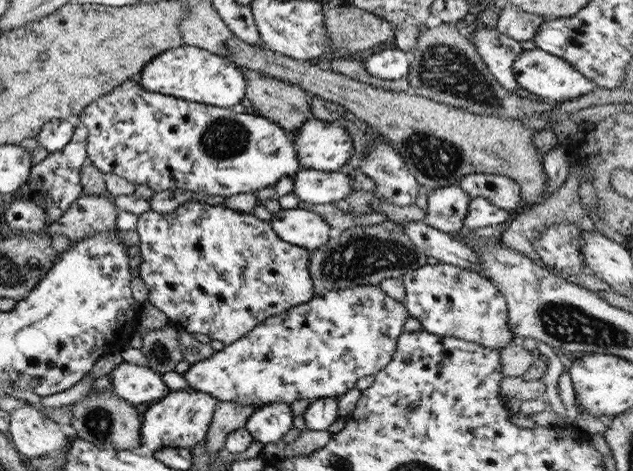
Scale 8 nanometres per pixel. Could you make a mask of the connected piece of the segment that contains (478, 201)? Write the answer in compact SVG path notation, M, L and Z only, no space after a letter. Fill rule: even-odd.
M484 197L472 198L469 202L468 212L464 219L464 230L502 225L507 221L509 212L501 209Z

